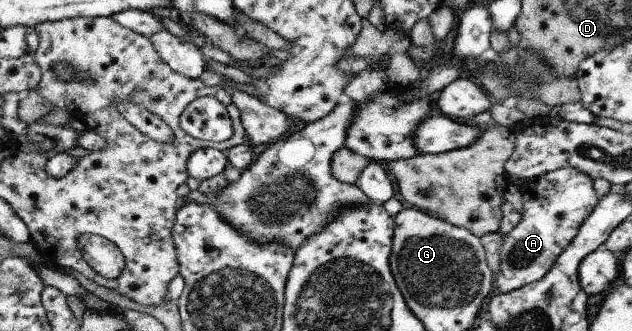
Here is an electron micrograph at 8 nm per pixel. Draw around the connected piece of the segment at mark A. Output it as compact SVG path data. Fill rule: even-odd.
M570 166L522 183L519 190L523 216L519 224L503 238L500 267L494 277L500 293L520 289L542 279L549 272L556 258L578 235L580 226L599 202L592 183L589 175Z

